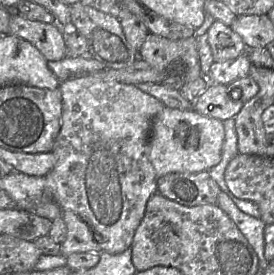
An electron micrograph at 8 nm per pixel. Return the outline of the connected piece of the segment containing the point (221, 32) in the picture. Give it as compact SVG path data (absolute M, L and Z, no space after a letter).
M215 20L206 36L214 62L236 59L248 50L242 38L221 21Z

